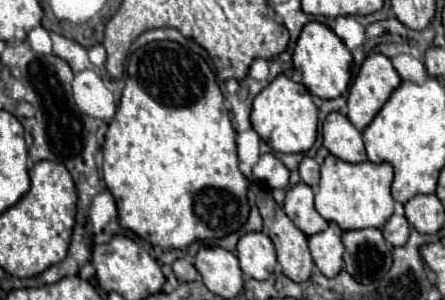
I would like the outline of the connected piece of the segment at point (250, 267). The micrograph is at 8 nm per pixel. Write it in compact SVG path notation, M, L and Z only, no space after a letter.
M252 231L240 237L238 245L238 259L242 273L252 279L266 279L276 265L276 255L274 255L274 245L270 237L264 231Z

